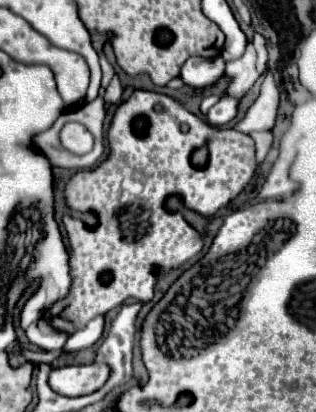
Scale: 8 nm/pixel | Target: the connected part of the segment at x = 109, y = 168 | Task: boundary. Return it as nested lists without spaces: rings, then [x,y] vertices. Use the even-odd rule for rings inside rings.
[[[136,90],[126,102],[122,102],[112,118],[108,142],[110,156],[94,170],[76,172],[66,186],[66,204],[74,210],[74,214],[92,212],[98,218],[98,224],[90,228],[76,216],[64,216],[64,228],[70,240],[72,290],[60,302],[60,318],[68,320],[68,324],[58,326],[70,326],[72,330],[88,324],[98,314],[106,314],[108,310],[122,306],[128,300],[150,302],[158,282],[158,270],[180,268],[202,250],[202,236],[190,224],[186,224],[182,212],[166,210],[168,196],[178,196],[188,210],[214,216],[250,184],[258,168],[256,148],[250,136],[236,130],[216,130],[188,112],[178,100],[158,92]],[[202,146],[208,148],[208,162],[204,166],[194,166],[192,154]]]

